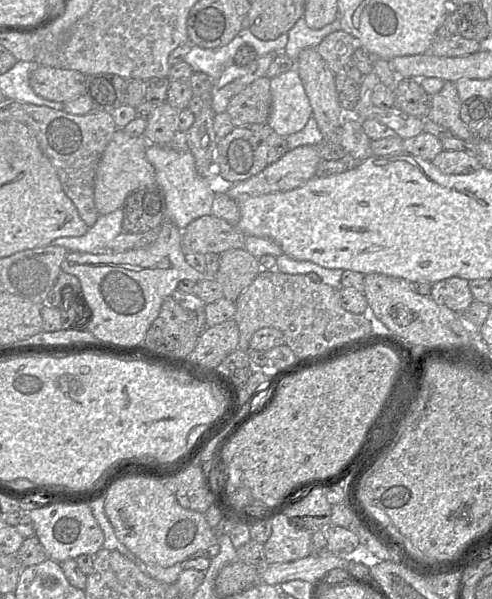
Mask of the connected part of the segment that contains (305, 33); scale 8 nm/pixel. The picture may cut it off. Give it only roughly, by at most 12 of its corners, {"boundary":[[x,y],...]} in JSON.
{"boundary":[[302,16],[288,32],[282,52],[296,62],[303,49],[317,47],[341,29],[339,16],[318,30]]}

